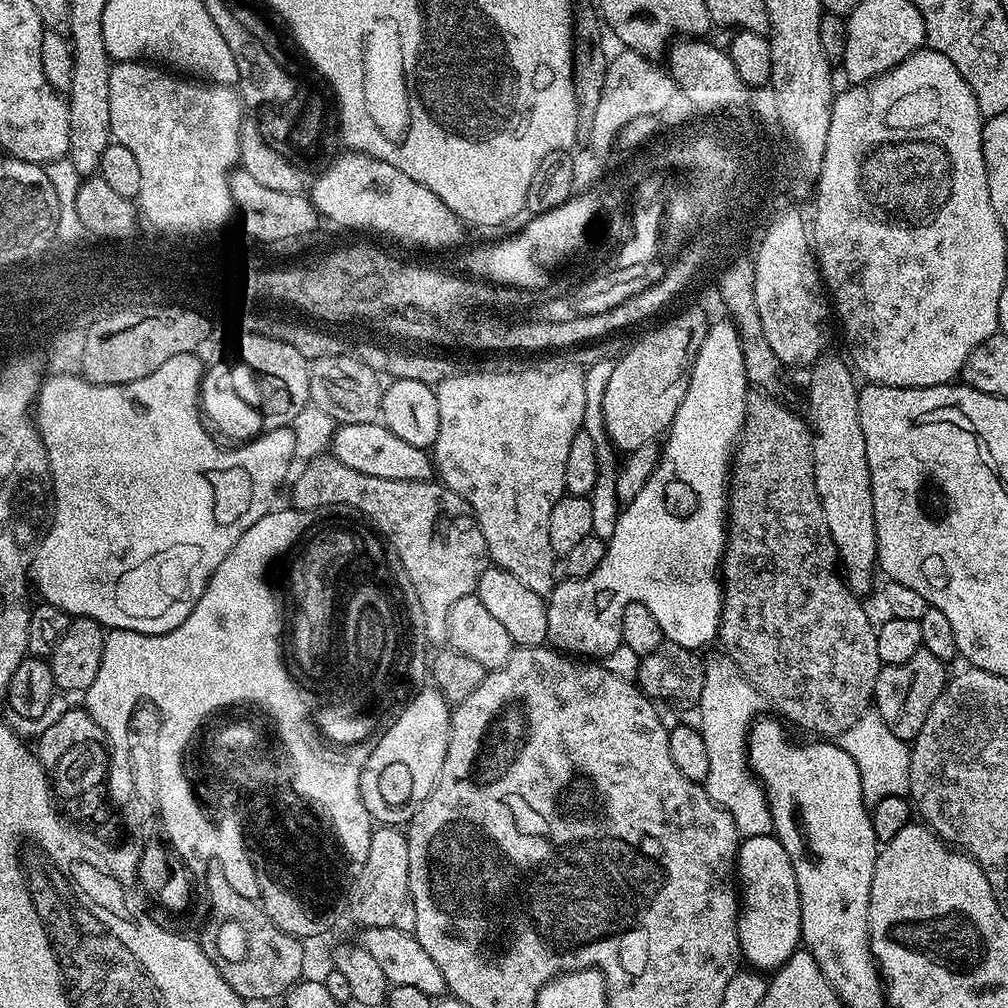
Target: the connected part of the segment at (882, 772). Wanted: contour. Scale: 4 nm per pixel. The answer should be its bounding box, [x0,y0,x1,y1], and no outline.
[838,710,912,806]

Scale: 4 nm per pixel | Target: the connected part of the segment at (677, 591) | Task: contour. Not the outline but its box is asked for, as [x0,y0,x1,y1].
[547,318,750,658]

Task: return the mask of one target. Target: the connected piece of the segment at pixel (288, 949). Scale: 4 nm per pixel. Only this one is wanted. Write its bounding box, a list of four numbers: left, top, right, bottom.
[198,860,305,1002]

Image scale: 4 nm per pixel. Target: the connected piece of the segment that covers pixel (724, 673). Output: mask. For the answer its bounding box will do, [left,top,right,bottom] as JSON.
[698,658,772,837]

